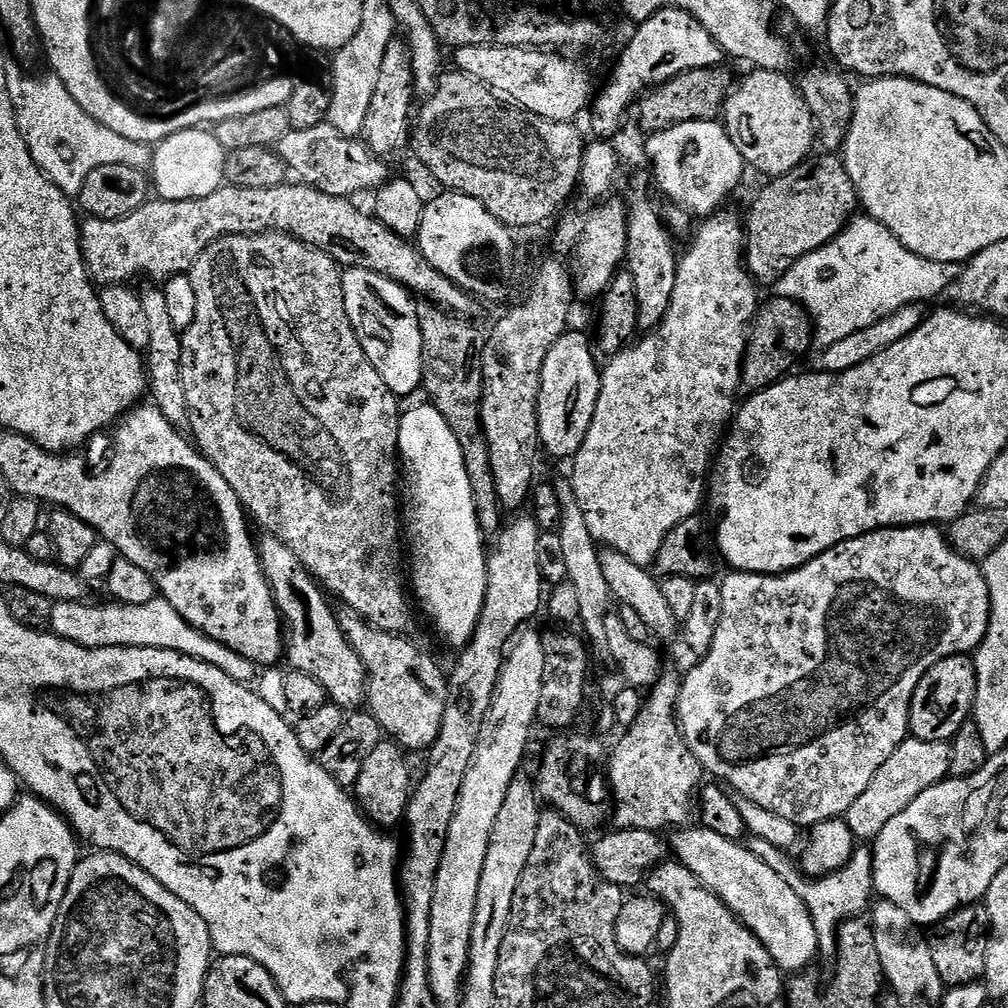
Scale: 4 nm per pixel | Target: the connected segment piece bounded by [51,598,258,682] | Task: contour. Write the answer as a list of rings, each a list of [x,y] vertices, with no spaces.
[[[162,598],[145,604],[108,603],[112,604],[104,604],[101,608],[91,608],[88,602],[57,603],[52,610],[51,631],[84,648],[161,648],[180,652],[184,656],[193,656],[195,660],[213,664],[230,678],[241,682],[251,681],[251,676],[258,672],[257,665],[214,642],[214,638],[194,630],[194,626],[187,624],[182,614],[178,614],[178,610],[174,610]]]

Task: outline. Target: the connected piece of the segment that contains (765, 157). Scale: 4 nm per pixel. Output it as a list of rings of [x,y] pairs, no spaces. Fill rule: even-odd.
[[[752,70],[741,84],[739,81],[733,87],[722,113],[724,129],[734,146],[738,146],[745,165],[757,168],[764,178],[785,176],[805,163],[813,155],[812,147],[818,144],[817,126],[810,108],[794,80],[784,75],[788,74]]]

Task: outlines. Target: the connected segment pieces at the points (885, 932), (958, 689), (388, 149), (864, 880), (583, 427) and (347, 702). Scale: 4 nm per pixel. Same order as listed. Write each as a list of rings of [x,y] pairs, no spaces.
[[[880,902],[877,908],[876,906],[877,904],[871,909],[870,923],[887,987],[899,996],[905,1005],[912,1006],[915,1000],[925,1000],[928,1004],[939,1005],[944,999],[946,985],[938,974],[938,966],[934,966],[934,954],[929,937],[920,933],[923,932],[921,925],[915,924],[910,914],[906,914],[906,910],[898,910],[898,906],[887,902]]]
[[[971,655],[951,656],[942,662],[935,664],[930,671],[918,682],[918,690],[912,695],[910,706],[910,722],[908,730],[913,740],[922,742],[942,742],[947,744],[962,730],[964,724],[969,723],[976,707],[976,691],[978,690],[978,678],[976,677],[976,662]]]
[[[397,38],[386,46],[386,54],[382,57],[382,71],[378,73],[378,87],[374,89],[374,98],[370,101],[370,110],[366,113],[366,122],[362,133],[362,142],[375,156],[388,158],[391,152],[407,145],[410,140],[410,121],[414,116],[412,96],[416,79],[412,73],[412,54],[408,49],[408,41]]]
[[[750,834],[745,837],[745,847],[750,850],[756,858],[760,858],[766,866],[773,870],[780,878],[785,879],[794,894],[802,899],[803,904],[810,914],[811,922],[814,924],[815,933],[819,938],[819,955],[821,959],[828,962],[833,961],[839,948],[838,934],[840,925],[846,919],[863,915],[871,905],[875,888],[873,886],[873,849],[868,846],[858,846],[852,852],[846,866],[828,876],[809,877],[801,870],[800,866],[789,856],[785,849],[778,848],[766,841],[766,838],[758,838]]]
[[[569,330],[564,333],[558,342],[546,354],[546,362],[542,366],[542,378],[540,379],[540,397],[538,398],[538,430],[540,431],[540,443],[545,453],[549,452],[558,459],[567,461],[575,457],[576,451],[582,446],[586,434],[590,430],[590,422],[594,422],[594,410],[598,406],[598,394],[600,393],[601,365],[596,365],[596,356],[588,345],[588,340],[580,332]]]
[[[271,534],[263,538],[265,540],[261,539],[258,544],[260,563],[264,577],[270,582],[272,593],[276,595],[276,607],[280,609],[286,625],[286,660],[292,663],[289,665],[295,671],[318,678],[335,707],[359,709],[366,700],[368,675],[362,658],[353,650],[348,637],[341,630],[337,613],[334,608],[332,612],[328,605],[329,597],[322,591],[312,573],[304,569],[304,563],[288,549],[288,545]]]

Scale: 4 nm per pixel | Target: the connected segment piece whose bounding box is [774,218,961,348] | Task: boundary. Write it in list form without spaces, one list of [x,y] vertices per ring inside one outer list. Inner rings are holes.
[[[861,218],[853,219],[852,223],[849,224],[848,227],[845,228],[844,231],[841,232],[839,236],[834,237],[834,239],[831,240],[831,242],[828,243],[826,246],[822,246],[818,250],[814,250],[810,254],[806,254],[805,256],[803,256],[801,258],[801,260],[794,261],[792,263],[792,265],[790,266],[790,270],[786,270],[786,274],[784,276],[780,277],[780,279],[777,280],[775,285],[774,285],[774,292],[775,292],[776,296],[781,296],[782,298],[786,298],[787,300],[793,300],[794,302],[798,302],[799,304],[802,305],[802,307],[804,307],[804,309],[806,311],[808,311],[808,314],[809,314],[809,316],[811,316],[812,322],[813,322],[813,325],[814,325],[814,340],[815,340],[815,343],[817,345],[819,345],[820,348],[828,348],[829,346],[831,346],[832,344],[836,343],[836,342],[842,342],[842,338],[846,338],[847,336],[849,336],[850,334],[854,334],[855,332],[861,332],[863,328],[865,328],[866,326],[870,326],[876,320],[881,320],[882,318],[886,318],[890,314],[894,314],[902,306],[906,306],[907,304],[914,304],[914,303],[917,303],[917,302],[925,302],[924,300],[930,299],[931,296],[940,296],[940,295],[942,295],[943,292],[946,291],[947,288],[951,286],[951,284],[952,284],[952,287],[953,287],[953,285],[955,285],[957,283],[958,277],[960,275],[961,265],[958,265],[958,264],[939,264],[938,262],[934,262],[933,260],[923,260],[918,254],[914,254],[910,250],[906,250],[902,246],[902,242],[898,242],[898,238],[894,238],[894,234],[890,230],[886,230],[886,226],[882,226],[877,220],[874,220],[874,219],[871,219],[871,218],[863,218],[864,220],[860,220],[860,219]],[[923,276],[924,276],[924,288],[904,288],[904,289],[901,290],[901,292],[899,292],[899,290],[896,289],[896,288],[902,287],[903,284],[910,283],[912,279],[920,280],[920,279],[923,278]]]

